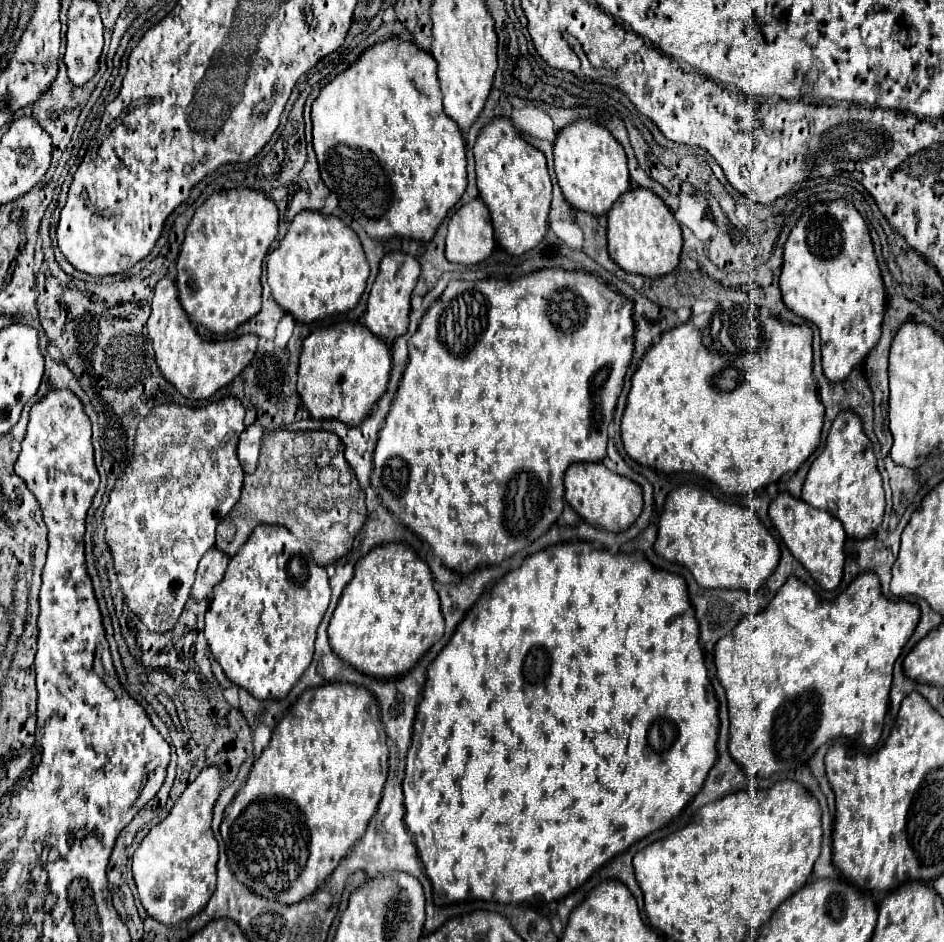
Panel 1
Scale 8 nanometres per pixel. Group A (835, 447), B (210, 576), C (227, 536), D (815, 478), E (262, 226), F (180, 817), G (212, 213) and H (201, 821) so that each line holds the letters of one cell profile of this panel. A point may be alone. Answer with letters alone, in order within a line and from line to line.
A D
B
C
E G
F H

